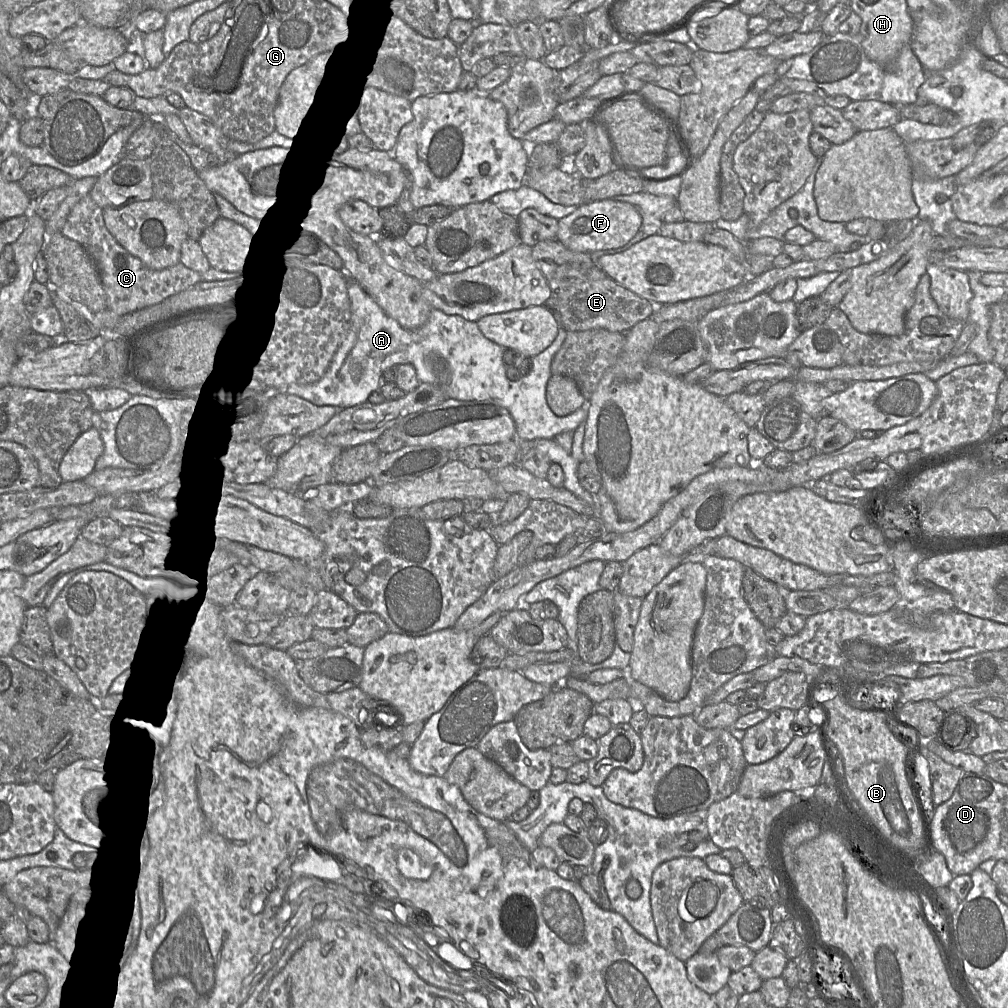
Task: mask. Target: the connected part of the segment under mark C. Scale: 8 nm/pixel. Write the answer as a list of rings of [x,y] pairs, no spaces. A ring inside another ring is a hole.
[[[88,194],[71,210],[61,233],[78,242],[93,259],[107,295],[108,309],[119,316],[161,303],[201,281],[202,274],[181,262],[174,266],[153,270],[128,252],[109,232],[104,223],[103,209]]]

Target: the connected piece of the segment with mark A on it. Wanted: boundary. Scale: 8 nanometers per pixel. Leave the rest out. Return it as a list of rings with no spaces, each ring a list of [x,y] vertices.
[[[349,279],[348,296],[351,302],[350,329],[326,373],[319,381],[312,384],[291,384],[286,393],[297,395],[317,406],[349,408],[368,401],[369,395],[379,389],[381,375],[386,369],[399,364],[412,364],[420,383],[439,387],[447,398],[496,400],[509,411],[515,422],[515,439],[520,442],[521,454],[531,448],[546,454],[551,462],[562,467],[563,487],[595,507],[597,512],[596,495],[586,491],[579,482],[577,476],[579,461],[554,439],[562,432],[574,432],[583,421],[586,421],[588,401],[585,399],[582,407],[564,417],[555,415],[546,401],[546,385],[552,376],[551,363],[566,340],[568,332],[561,325],[561,315],[558,310],[554,313],[559,325],[557,337],[549,347],[531,358],[530,374],[517,381],[511,381],[506,376],[506,365],[503,362],[505,348],[487,339],[476,322],[432,309],[422,327],[407,330],[388,316],[355,280]]]

